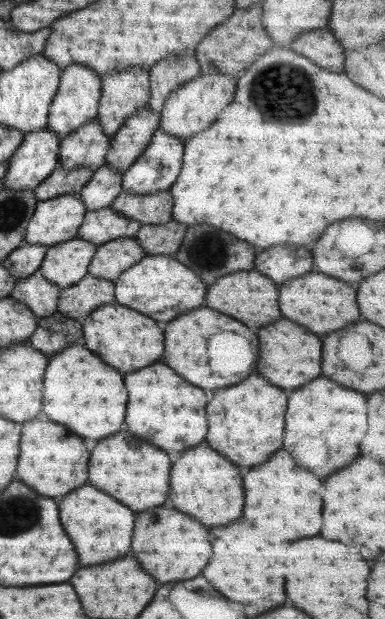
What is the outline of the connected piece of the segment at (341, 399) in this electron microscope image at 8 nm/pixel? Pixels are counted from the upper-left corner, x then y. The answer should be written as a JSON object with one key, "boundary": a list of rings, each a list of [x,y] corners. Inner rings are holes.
{"boundary":[[[315,378],[305,386],[291,392],[287,398],[285,410],[285,434],[283,434],[283,450],[289,450],[293,460],[299,466],[311,466],[309,472],[319,472],[317,476],[329,476],[333,470],[347,466],[359,454],[359,442],[367,430],[365,416],[365,398],[353,390],[347,390],[327,378]],[[303,448],[313,450],[305,452],[309,458],[303,458]]]}

